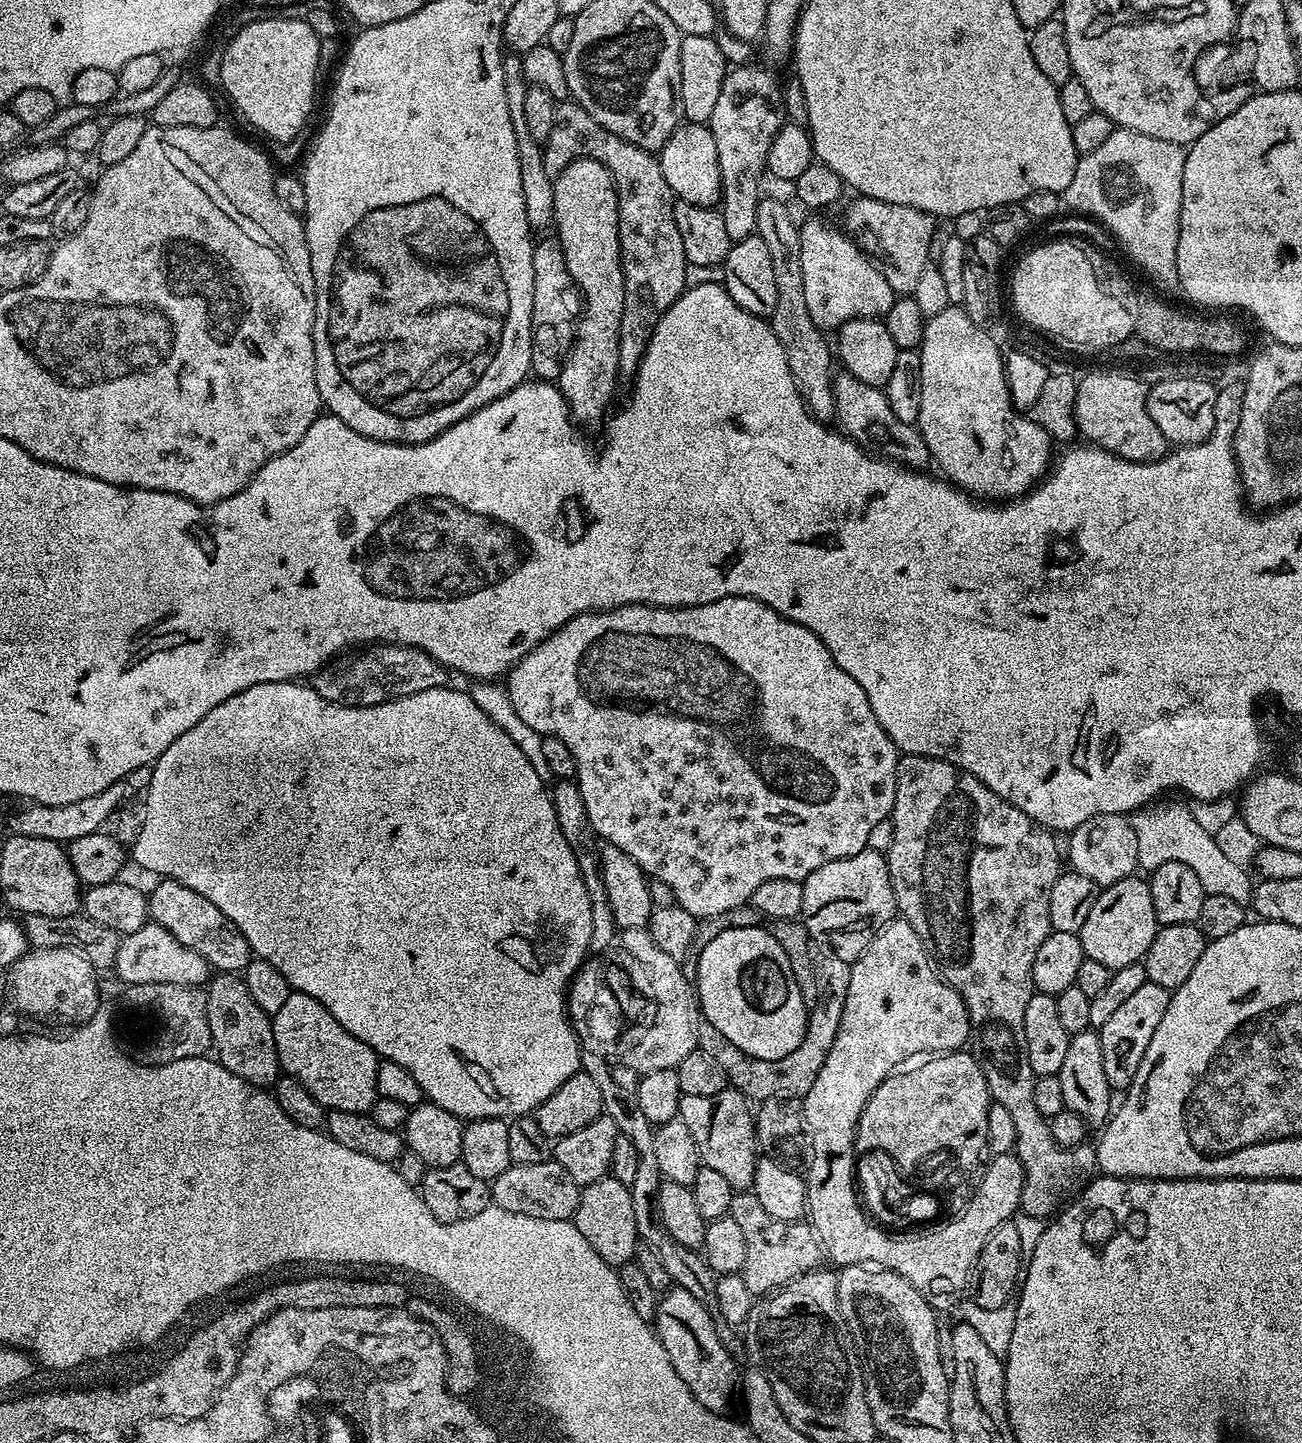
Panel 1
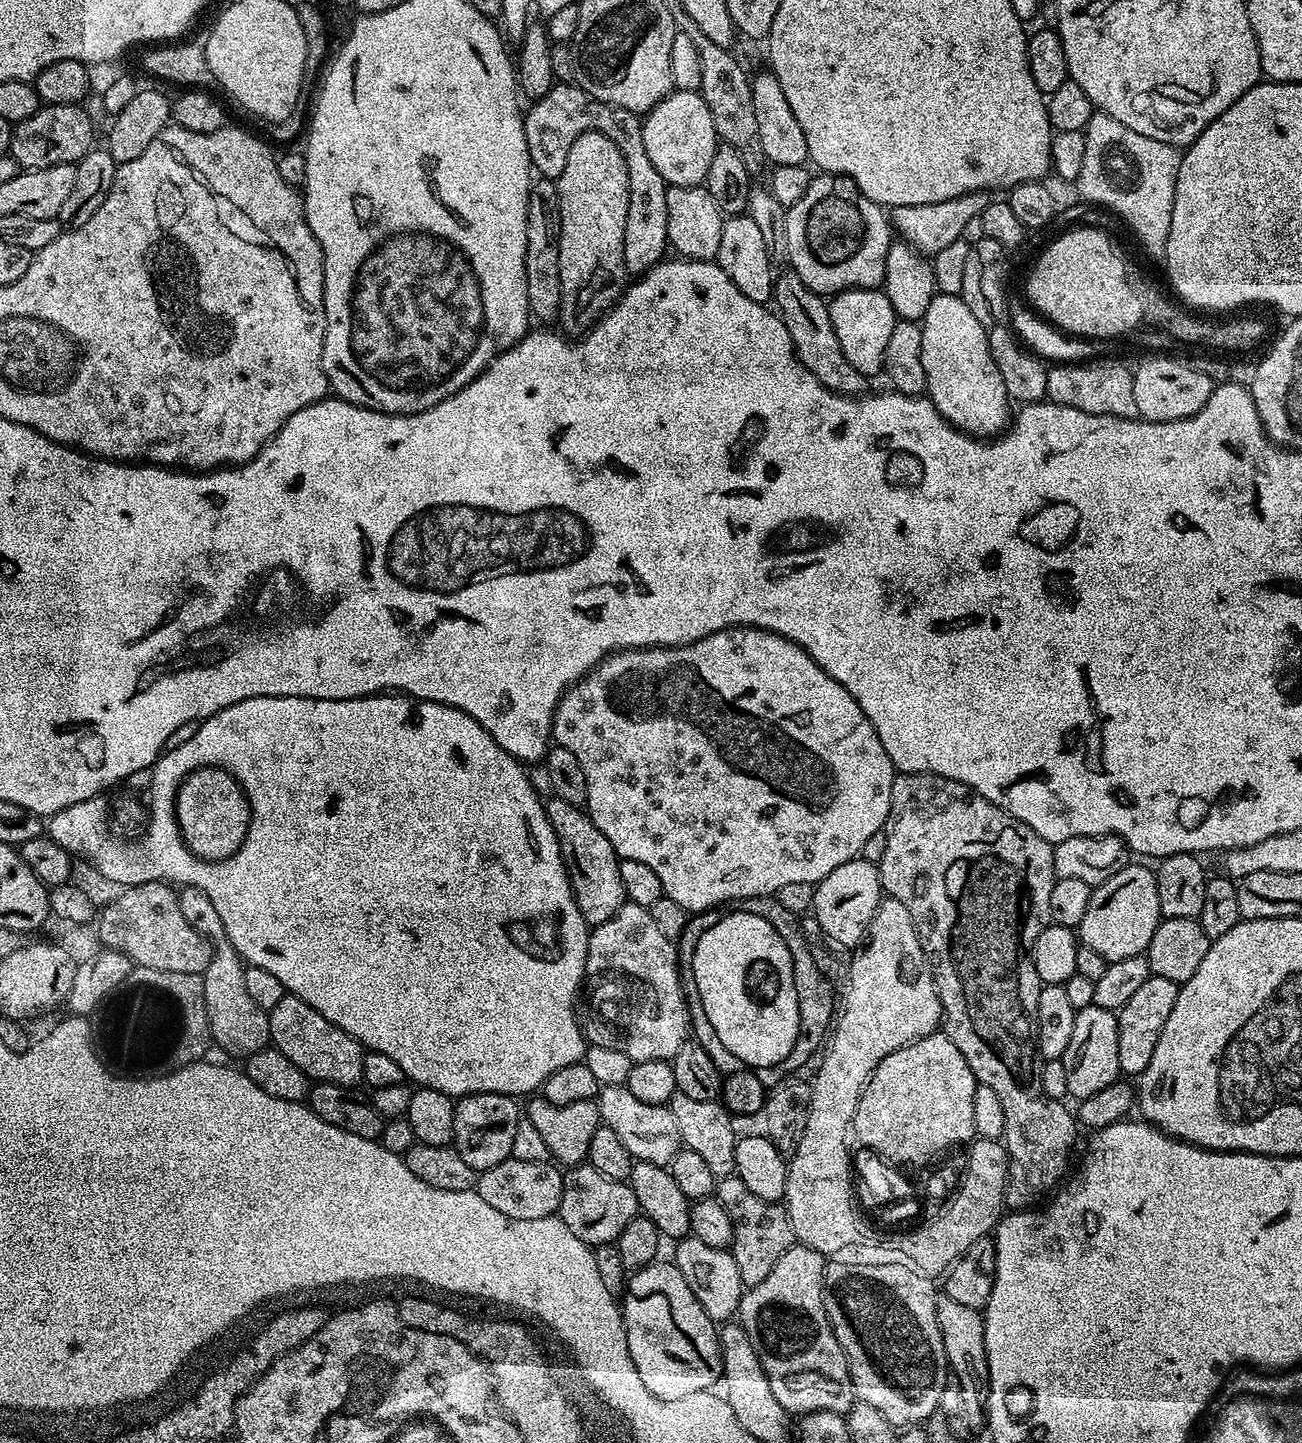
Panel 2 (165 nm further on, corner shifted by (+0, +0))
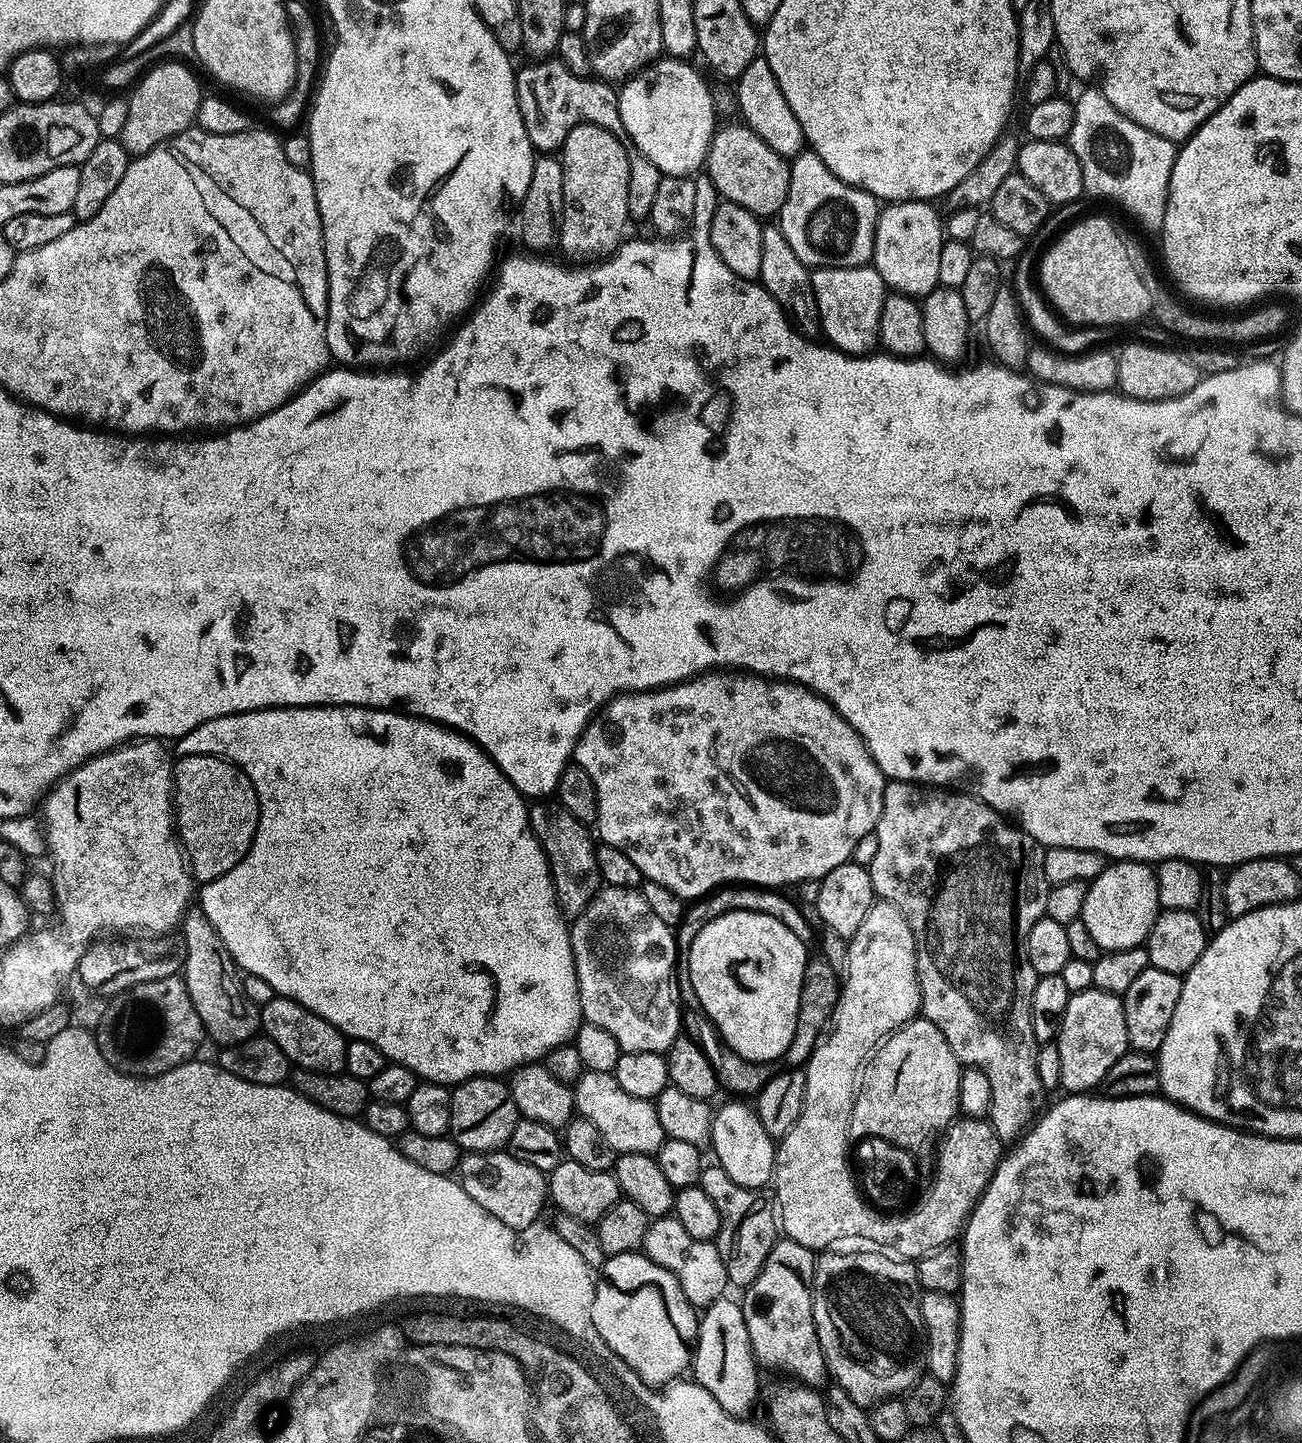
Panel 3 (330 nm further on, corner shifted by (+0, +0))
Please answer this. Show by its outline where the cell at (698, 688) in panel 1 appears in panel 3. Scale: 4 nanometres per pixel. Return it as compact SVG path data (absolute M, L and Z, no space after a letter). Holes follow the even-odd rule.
M709 670L687 680L681 680L678 684L669 684L665 687L651 690L625 692L619 696L613 696L611 700L605 703L599 715L588 721L588 725L584 728L584 733L580 735L580 739L576 742L575 763L580 764L582 770L586 770L586 774L590 774L590 779L594 781L594 790L598 798L598 814L596 815L594 828L598 836L598 831L600 831L601 837L599 836L599 839L605 844L622 850L622 854L626 854L626 858L630 858L630 862L634 862L634 866L638 866L638 870L644 880L653 880L662 886L666 886L666 890L678 894L680 899L685 902L695 902L707 896L709 892L716 891L721 886L763 886L775 889L777 886L784 886L780 884L799 885L801 880L821 881L826 874L830 874L830 870L834 870L838 866L851 861L854 846L858 846L858 838L875 832L876 823L882 814L882 794L886 783L884 771L876 765L867 744L856 733L854 726L850 726L850 722L846 722L846 718L842 718L842 714L838 714L838 710L830 701L825 700L823 696L813 692L812 689L804 687L803 684L796 684L783 678L769 678L764 674L738 674L742 676L731 676L730 673L732 672L728 670Z

